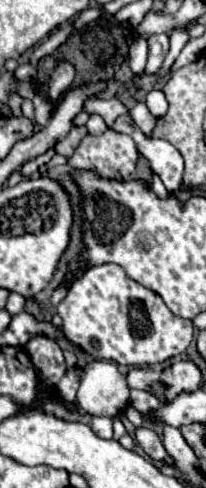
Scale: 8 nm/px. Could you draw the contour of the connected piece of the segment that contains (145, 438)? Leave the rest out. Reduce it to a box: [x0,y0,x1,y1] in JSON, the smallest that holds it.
[136,427,174,465]

